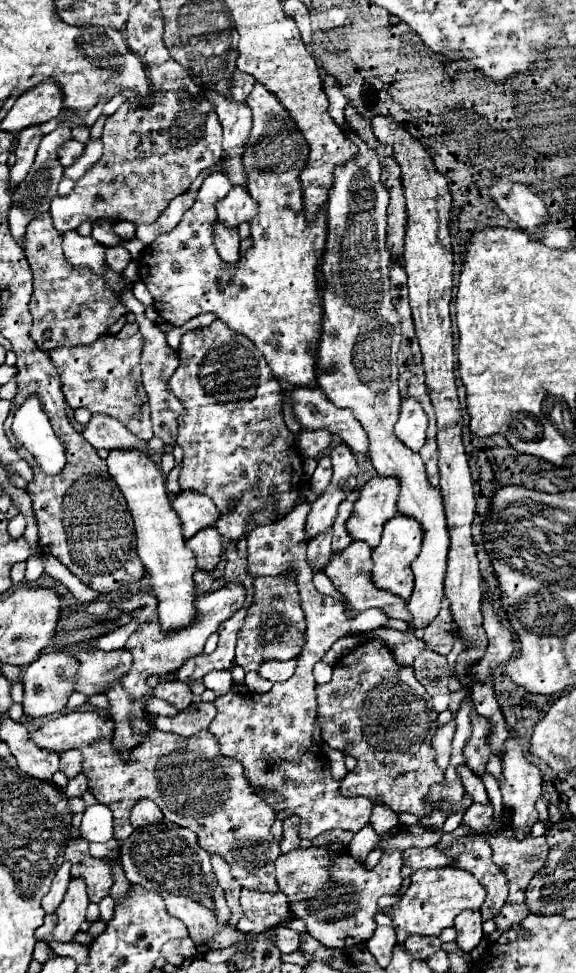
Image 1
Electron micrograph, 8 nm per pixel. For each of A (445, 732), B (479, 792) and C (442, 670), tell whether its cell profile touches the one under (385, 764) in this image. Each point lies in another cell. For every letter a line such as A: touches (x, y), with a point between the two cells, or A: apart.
A: touches (434, 751)
B: touches (471, 796)
C: touches (424, 689)

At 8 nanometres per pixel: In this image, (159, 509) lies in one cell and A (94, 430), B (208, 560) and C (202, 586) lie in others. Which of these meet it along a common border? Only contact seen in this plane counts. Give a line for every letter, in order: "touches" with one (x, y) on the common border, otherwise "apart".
A: touches (129, 450)
B: touches (192, 551)
C: touches (194, 582)

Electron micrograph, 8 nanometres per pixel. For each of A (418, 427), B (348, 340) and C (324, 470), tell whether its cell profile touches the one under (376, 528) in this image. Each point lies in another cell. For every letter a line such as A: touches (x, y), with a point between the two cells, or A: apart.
A: apart
B: touches (398, 487)
C: apart

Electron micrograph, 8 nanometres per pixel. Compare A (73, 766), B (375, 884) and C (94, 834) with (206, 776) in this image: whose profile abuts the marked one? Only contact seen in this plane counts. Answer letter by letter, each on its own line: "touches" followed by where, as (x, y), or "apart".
A: touches (78, 751)
B: touches (275, 872)
C: touches (111, 814)

